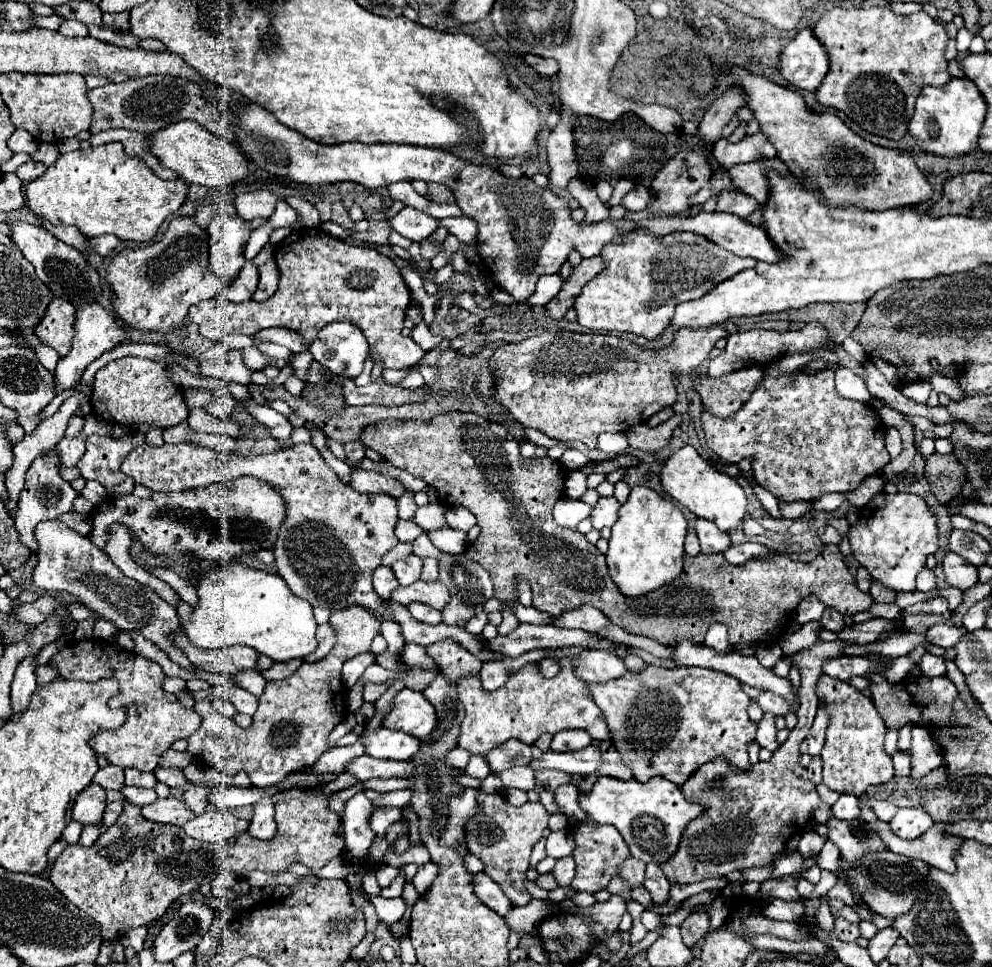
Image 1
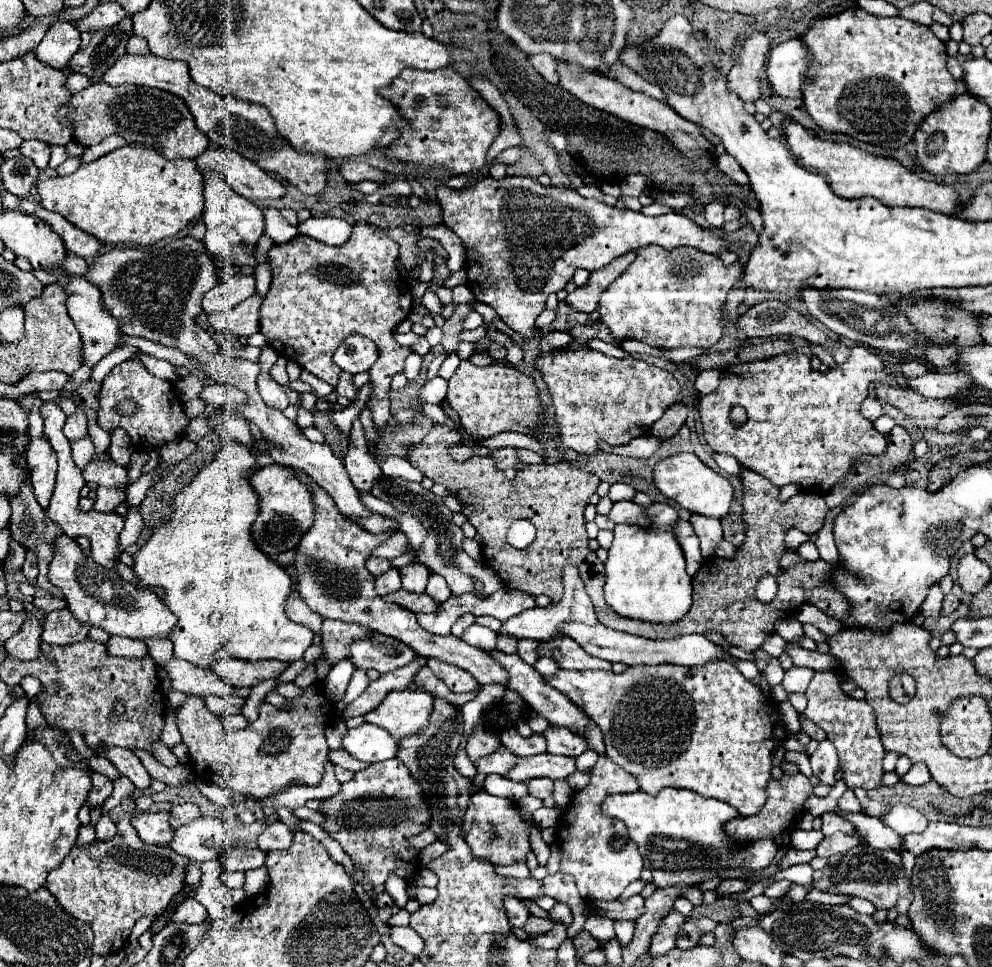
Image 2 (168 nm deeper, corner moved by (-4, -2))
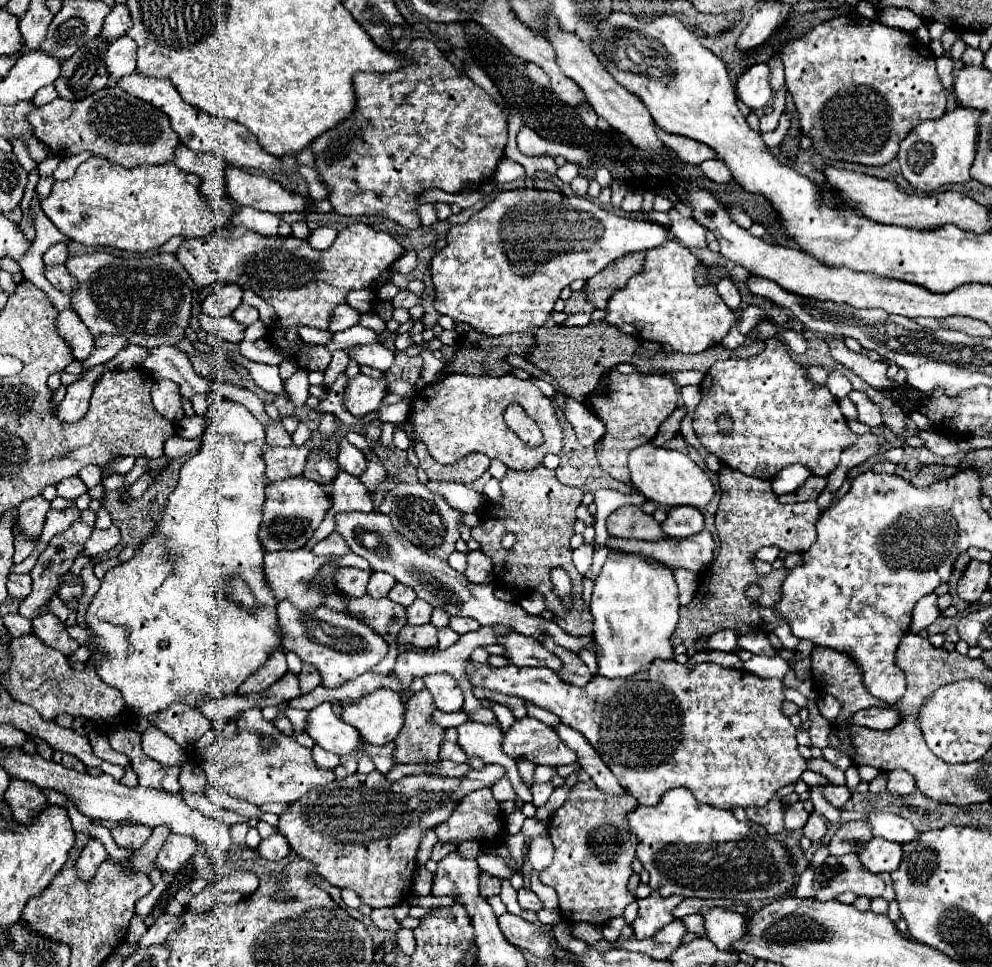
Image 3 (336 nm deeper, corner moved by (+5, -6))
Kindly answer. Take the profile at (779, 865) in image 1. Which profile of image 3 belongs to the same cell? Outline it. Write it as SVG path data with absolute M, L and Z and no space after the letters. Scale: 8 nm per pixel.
M652 892L648 898L638 900L640 912L638 918L632 922L634 936L638 940L654 936L658 930L662 930L666 924L674 922L674 908L683 900L682 896L668 896L662 898L658 892Z

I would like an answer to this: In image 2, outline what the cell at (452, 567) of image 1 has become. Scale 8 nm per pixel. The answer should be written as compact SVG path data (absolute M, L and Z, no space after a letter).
M381 476L371 494L375 498L395 506L399 512L409 512L409 514L413 514L415 518L421 520L423 528L427 530L427 538L421 544L419 556L423 556L423 564L431 572L435 572L435 574L439 574L447 580L447 584L449 584L449 588L455 596L463 594L463 592L469 592L471 584L473 584L473 578L483 582L485 592L499 590L503 586L493 568L489 568L485 562L477 562L477 560L469 558L463 552L463 548L461 548L463 532L461 532L459 526L453 524L453 512L445 506L441 496L435 496L431 490L425 490L421 484L415 484L415 482L409 482L409 480L403 480L403 478L391 478L391 476Z

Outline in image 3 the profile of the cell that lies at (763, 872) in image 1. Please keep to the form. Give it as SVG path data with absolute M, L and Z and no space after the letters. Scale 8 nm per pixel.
M684 898L684 900L678 904L674 916L680 920L680 918L684 918L686 914L698 914L698 912L702 910L702 906L706 906L706 900L702 900L702 898Z

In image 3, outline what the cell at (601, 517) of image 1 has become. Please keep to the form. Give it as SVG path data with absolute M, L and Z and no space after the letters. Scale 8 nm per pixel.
M622 506L618 510L614 510L608 520L606 520L606 526L608 526L608 532L614 534L614 536L620 536L620 538L640 538L640 540L666 540L670 536L666 536L662 532L662 526L648 514L644 514L640 510L640 506Z

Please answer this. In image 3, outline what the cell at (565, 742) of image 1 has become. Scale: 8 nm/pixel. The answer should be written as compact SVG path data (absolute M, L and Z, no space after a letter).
M536 718L516 720L514 726L502 738L502 750L512 758L524 756L534 764L562 766L574 764L576 756L566 744L558 738L558 734Z

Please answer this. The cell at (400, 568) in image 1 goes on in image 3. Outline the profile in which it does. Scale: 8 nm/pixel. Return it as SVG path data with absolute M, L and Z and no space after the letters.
M396 582L394 588L388 592L388 598L402 604L402 606L410 606L414 602L414 598L416 598L416 592L412 588L406 588L406 584Z

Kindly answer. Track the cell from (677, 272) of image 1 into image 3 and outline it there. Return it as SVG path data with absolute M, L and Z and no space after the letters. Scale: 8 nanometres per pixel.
M678 242L652 248L646 252L646 268L610 298L604 318L606 324L614 324L638 342L666 344L682 354L694 354L722 342L734 326L736 312L726 306L714 284L696 282L698 266L700 260Z

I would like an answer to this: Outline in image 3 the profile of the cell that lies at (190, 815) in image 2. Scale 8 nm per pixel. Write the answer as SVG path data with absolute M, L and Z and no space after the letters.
M164 826L154 828L150 838L148 838L148 842L140 850L136 850L136 854L130 860L126 860L126 864L132 866L138 872L146 872L148 874L148 870L152 868L152 860L158 856L158 852L160 852L160 848L162 848L162 844L164 844L168 834L170 834L170 830L164 828Z

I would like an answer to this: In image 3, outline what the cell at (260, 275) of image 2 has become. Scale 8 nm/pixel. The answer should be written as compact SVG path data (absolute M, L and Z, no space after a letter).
M243 302L242 306L232 314L232 318L236 318L238 322L242 322L244 326L250 326L250 324L254 324L258 320L258 310L254 306Z

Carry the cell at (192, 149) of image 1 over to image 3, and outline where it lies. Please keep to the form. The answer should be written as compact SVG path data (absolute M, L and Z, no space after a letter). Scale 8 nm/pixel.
M226 166L226 182L230 200L238 202L240 206L252 206L272 214L302 212L308 208L308 202L300 194L282 188L268 176L258 176L234 166Z

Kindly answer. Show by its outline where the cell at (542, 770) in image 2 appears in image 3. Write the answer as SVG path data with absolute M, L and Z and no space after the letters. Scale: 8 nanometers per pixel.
M488 764L482 770L470 770L458 778L418 774L404 776L394 782L378 770L372 770L370 774L356 772L344 780L334 780L322 788L314 788L302 796L302 800L296 800L290 810L280 816L278 830L286 836L290 848L298 856L308 858L318 866L318 874L330 884L354 890L370 908L396 906L412 892L410 888L416 870L416 850L422 842L422 832L434 830L438 824L446 822L466 794L480 788L492 788L500 778L504 778L504 768L498 764Z

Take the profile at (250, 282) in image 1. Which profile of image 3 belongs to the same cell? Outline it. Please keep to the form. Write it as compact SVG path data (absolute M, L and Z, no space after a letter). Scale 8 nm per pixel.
M224 284L216 292L202 300L202 312L212 318L230 316L242 304L242 288L236 284Z

